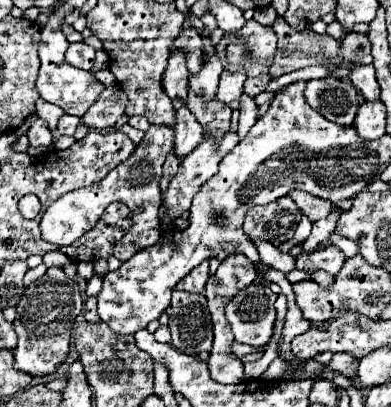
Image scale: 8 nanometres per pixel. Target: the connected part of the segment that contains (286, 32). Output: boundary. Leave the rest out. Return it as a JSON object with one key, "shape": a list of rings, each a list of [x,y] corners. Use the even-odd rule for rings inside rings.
{"shape":[[[282,17],[276,19],[274,23],[274,33],[278,35],[278,51],[274,57],[274,63],[270,65],[270,73],[272,77],[280,77],[284,73],[292,73],[296,69],[302,69],[306,65],[326,65],[326,67],[342,67],[342,65],[368,65],[372,63],[372,55],[370,55],[370,41],[366,35],[362,33],[348,33],[344,37],[344,41],[336,41],[330,35],[318,35],[312,29],[306,31],[294,31],[292,27],[288,27],[288,23],[284,23]]]}

